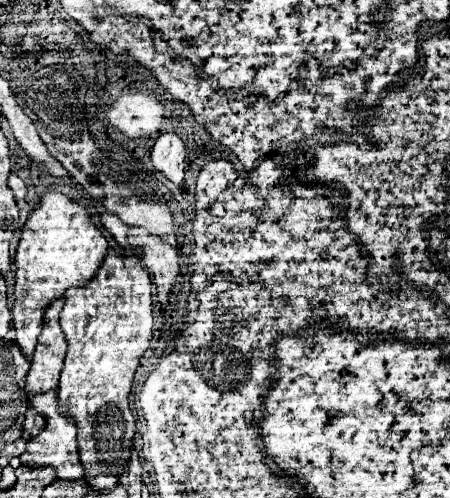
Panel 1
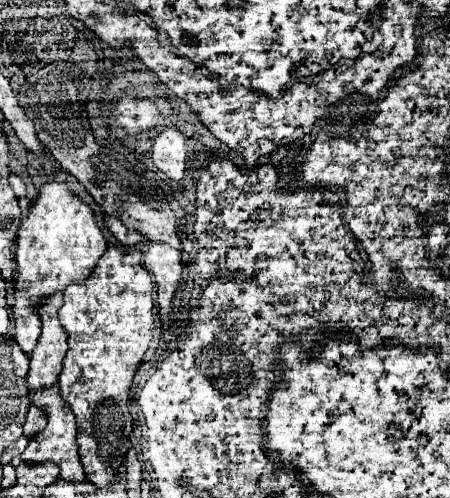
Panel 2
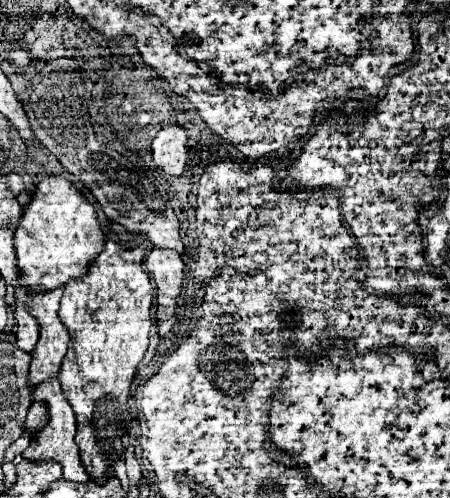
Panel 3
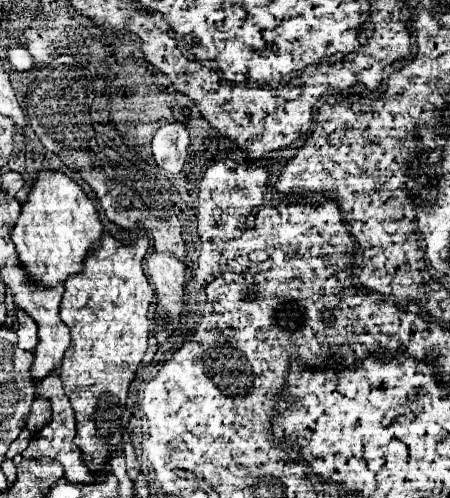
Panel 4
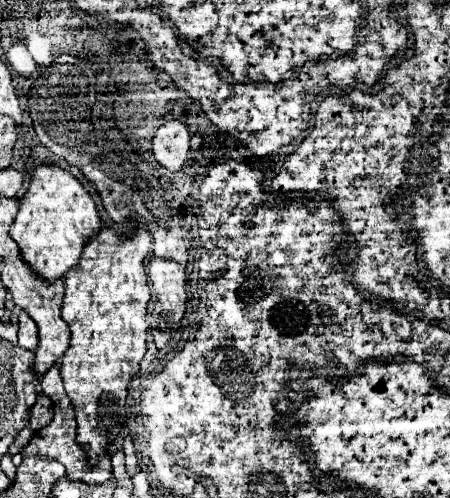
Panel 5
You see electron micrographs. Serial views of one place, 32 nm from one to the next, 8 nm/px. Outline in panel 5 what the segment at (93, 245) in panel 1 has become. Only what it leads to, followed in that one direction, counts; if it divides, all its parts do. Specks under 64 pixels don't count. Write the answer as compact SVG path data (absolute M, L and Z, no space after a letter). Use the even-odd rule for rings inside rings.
M38 166L30 188L20 200L20 212L12 224L10 236L18 244L22 260L46 282L56 282L78 266L84 246L102 228L94 200L84 186L58 166ZM24 311L18 315L18 346L34 350L38 346L38 326Z

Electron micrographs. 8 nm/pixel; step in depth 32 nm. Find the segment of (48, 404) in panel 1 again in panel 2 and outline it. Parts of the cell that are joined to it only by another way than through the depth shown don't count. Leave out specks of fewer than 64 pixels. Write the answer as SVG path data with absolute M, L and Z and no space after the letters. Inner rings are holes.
M50 386L50 388L44 388L44 390L32 394L32 404L46 412L48 424L46 424L46 428L40 434L30 438L26 450L20 454L22 462L28 462L28 464L52 462L52 464L56 464L60 468L60 478L64 478L68 482L84 482L86 474L84 474L84 468L80 464L78 444L76 442L77 424L75 416L66 408L64 400L60 398L60 388L58 386Z

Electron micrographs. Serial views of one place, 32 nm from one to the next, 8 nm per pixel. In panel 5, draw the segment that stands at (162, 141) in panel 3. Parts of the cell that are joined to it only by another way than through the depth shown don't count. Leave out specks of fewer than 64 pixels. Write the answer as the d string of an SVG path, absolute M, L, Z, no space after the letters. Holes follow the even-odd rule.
M168 120L164 126L156 130L152 138L152 152L160 166L170 172L178 172L186 162L186 154L190 148L190 134L186 124L178 120Z

